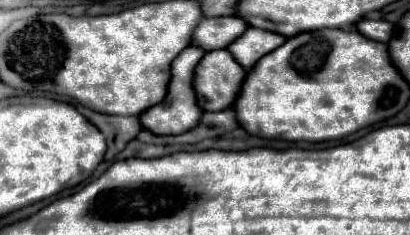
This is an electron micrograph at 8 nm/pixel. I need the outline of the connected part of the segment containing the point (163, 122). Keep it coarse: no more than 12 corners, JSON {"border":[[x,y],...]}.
{"border":[[188,46],[174,58],[166,98],[138,116],[158,136],[198,124],[192,74],[204,56]]}

